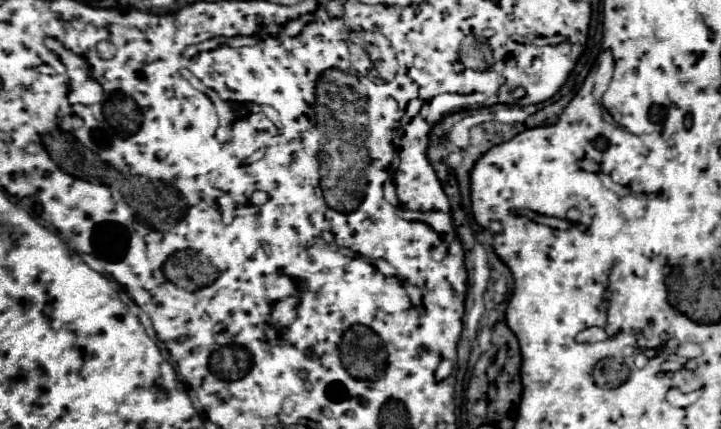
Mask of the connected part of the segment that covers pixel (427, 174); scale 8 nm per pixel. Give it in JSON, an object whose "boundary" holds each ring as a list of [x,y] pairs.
{"boundary":[[[420,112],[413,119],[415,118],[423,118],[423,125],[415,125],[415,121],[411,121],[405,127],[405,137],[401,141],[401,163],[399,163],[399,169],[397,169],[393,179],[394,185],[397,185],[401,207],[407,207],[407,209],[413,209],[413,211],[417,211],[417,209],[449,209],[449,199],[447,199],[447,195],[441,187],[441,181],[439,181],[437,173],[433,171],[433,167],[427,159],[428,135],[431,125],[426,120],[425,112]]]}

